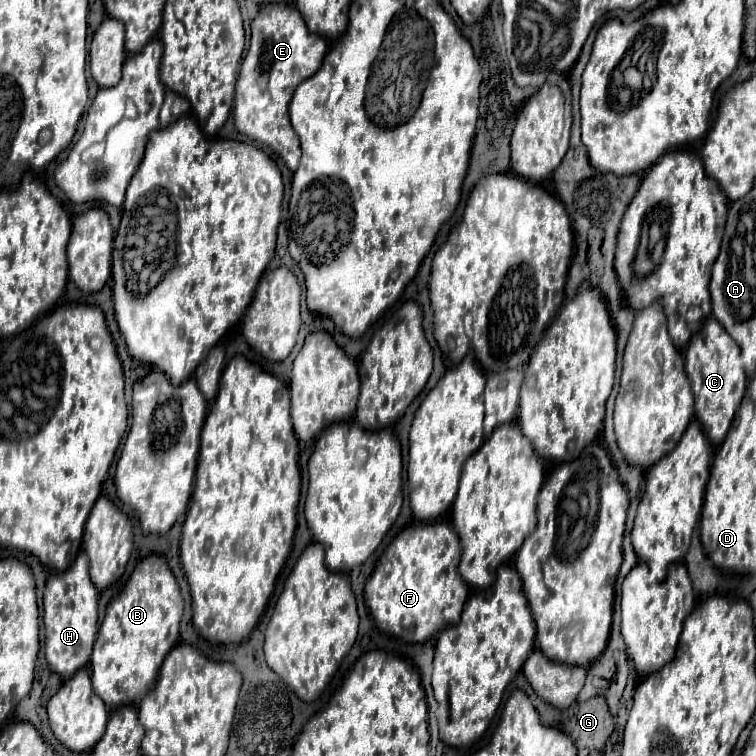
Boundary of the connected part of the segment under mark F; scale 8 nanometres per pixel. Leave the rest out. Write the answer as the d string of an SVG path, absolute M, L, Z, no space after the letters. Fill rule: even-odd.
M440 520L406 526L390 542L364 588L364 598L376 626L406 642L426 642L444 626L458 624L468 598L468 586L458 574L460 560L462 544L448 522Z

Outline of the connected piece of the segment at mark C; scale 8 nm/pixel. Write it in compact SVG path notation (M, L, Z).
M710 316L702 324L702 330L690 338L682 356L686 362L686 374L692 382L696 418L708 438L718 446L722 444L728 426L742 402L742 394L746 392L746 372L742 368L738 344L730 338L730 334L726 334L726 330L722 330L722 324Z

